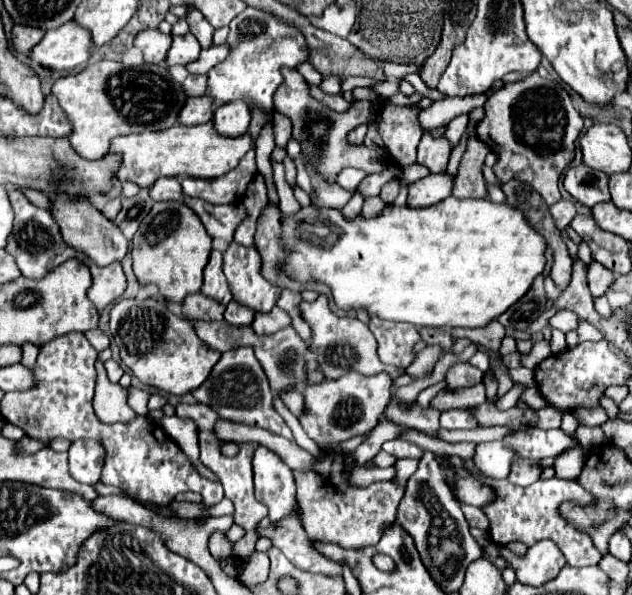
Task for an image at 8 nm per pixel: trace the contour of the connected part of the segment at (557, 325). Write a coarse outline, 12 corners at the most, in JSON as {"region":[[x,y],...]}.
{"region":[[563,309],[549,319],[553,329],[563,333],[577,329],[575,311]]}

